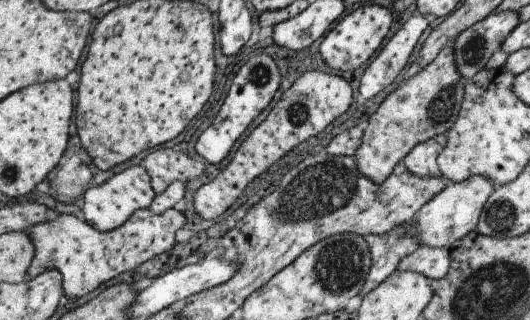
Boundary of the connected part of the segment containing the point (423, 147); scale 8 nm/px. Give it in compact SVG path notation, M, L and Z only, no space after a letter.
M445 134L434 136L422 144L418 144L403 160L402 164L406 166L408 172L412 172L418 178L442 178L438 168L437 159L440 152L448 144Z

